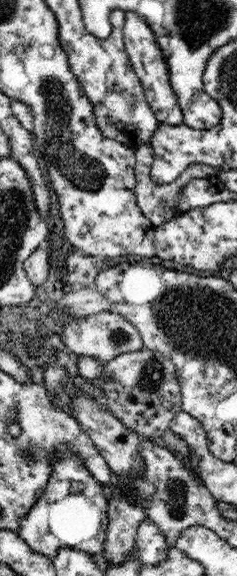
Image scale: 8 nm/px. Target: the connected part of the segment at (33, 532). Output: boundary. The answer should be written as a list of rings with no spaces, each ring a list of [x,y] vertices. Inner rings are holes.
[[[63,455],[61,460],[53,462],[53,474],[48,480],[45,493],[25,515],[17,534],[31,549],[47,555],[51,560],[55,560],[63,547],[94,556],[103,551],[105,546],[108,500],[102,483],[90,475],[77,455]]]

